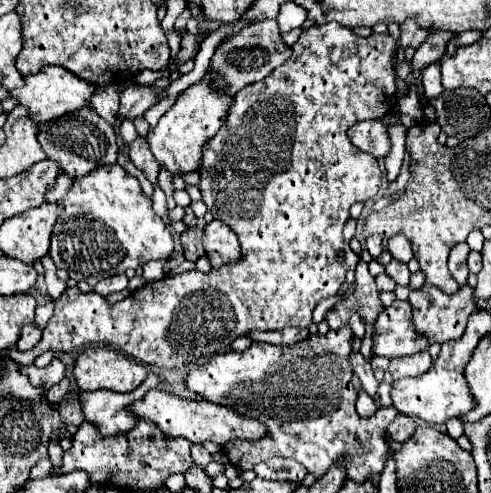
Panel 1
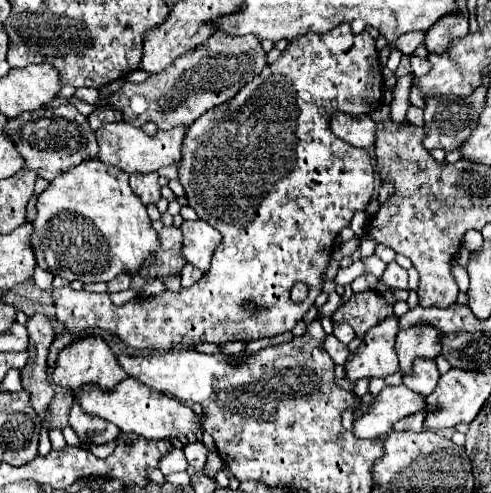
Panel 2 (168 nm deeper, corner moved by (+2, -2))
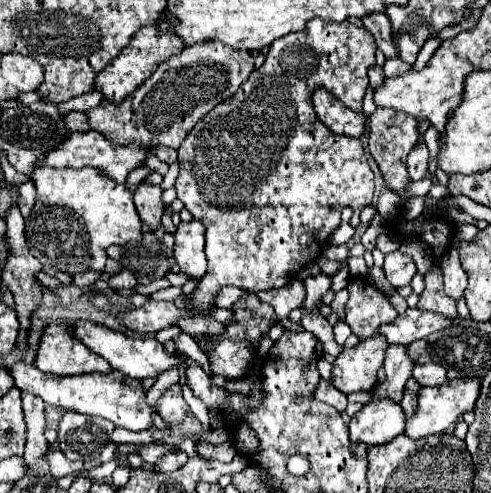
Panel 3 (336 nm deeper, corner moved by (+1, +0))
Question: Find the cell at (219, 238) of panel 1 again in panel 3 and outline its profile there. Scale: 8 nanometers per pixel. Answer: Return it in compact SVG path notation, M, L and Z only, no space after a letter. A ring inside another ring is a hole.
M199 220L181 222L175 232L173 256L187 276L201 278L207 272L205 260L205 226Z

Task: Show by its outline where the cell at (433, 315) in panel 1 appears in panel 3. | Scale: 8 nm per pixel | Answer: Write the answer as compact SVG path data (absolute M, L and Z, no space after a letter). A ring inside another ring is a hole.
M391 344L387 348L385 354L385 382L377 384L373 398L393 398L393 400L401 400L403 390L405 390L405 382L409 380L411 372L415 368L415 362L409 358L407 354L407 346L403 344Z

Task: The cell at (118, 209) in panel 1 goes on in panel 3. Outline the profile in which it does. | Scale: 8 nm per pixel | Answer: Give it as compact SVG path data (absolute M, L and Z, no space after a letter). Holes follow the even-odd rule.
M41 166L31 176L35 188L37 188L37 202L33 212L25 218L25 238L29 252L43 264L53 266L61 272L67 272L71 276L87 270L105 270L107 260L107 248L113 244L127 244L131 240L141 242L141 218L133 204L133 194L125 184L113 182L113 178L101 174L101 170L95 170L93 166L87 168L51 168Z

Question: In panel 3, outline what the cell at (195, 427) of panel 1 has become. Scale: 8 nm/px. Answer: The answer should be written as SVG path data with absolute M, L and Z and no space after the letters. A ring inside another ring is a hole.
M27 362L13 364L15 386L21 390L29 390L31 394L43 398L45 404L59 406L65 410L81 412L85 416L101 416L111 420L119 428L127 428L131 432L149 430L153 426L155 408L147 404L147 390L141 382L133 382L133 378L125 378L125 374L111 370L109 374L79 374L73 378L57 378L55 374L45 374Z

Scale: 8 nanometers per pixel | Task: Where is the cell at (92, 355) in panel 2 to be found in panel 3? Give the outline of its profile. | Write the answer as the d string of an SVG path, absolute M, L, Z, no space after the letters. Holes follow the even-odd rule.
M69 320L51 322L39 344L35 366L41 372L57 376L111 372L105 358L91 352L79 338L73 336L73 324Z

